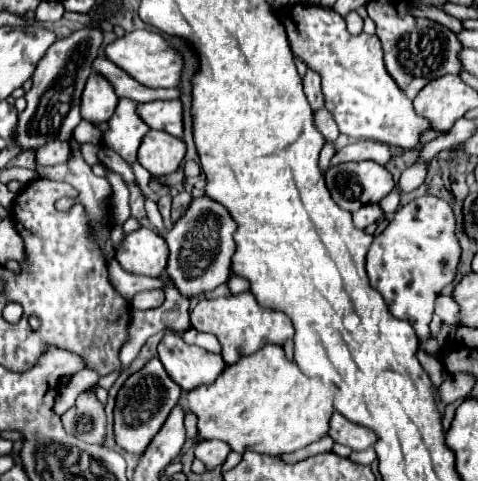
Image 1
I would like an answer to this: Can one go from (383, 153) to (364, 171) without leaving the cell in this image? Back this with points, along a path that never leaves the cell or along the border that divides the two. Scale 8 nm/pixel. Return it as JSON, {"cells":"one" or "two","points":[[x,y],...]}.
{"cells":"two","points":[[329,166],[335,167],[336,165],[342,163],[360,162],[367,160],[386,166]]}

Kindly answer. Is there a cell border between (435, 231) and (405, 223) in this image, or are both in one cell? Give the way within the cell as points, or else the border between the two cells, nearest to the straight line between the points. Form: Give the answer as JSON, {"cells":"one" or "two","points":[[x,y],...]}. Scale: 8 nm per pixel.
{"cells":"one","points":[[420,231]]}

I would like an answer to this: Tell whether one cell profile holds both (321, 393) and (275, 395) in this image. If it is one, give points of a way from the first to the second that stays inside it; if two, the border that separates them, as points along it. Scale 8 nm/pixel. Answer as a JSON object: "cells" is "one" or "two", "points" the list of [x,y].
{"cells":"one","points":[[312,402]]}

